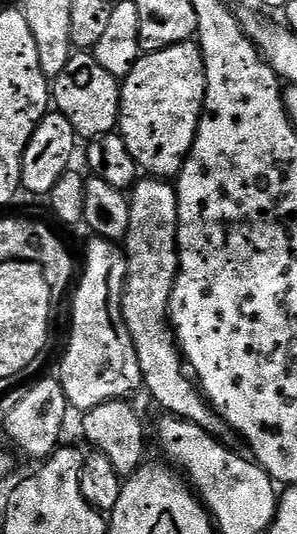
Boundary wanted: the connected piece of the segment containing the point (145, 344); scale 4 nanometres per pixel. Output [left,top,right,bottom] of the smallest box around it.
[123,178,235,441]

